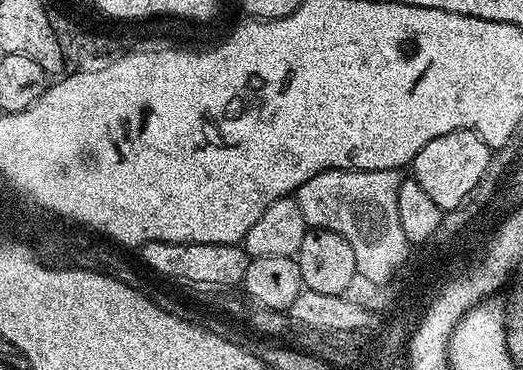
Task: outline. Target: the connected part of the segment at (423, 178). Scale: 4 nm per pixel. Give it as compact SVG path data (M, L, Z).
M457 130L448 132L448 136L436 136L436 140L428 140L428 144L424 144L420 152L416 152L412 163L413 181L418 182L420 188L424 188L424 192L428 192L432 204L436 204L443 212L448 211L456 208L456 204L468 196L472 188L479 183L489 166L491 153L491 147L487 146L482 137L473 130Z

